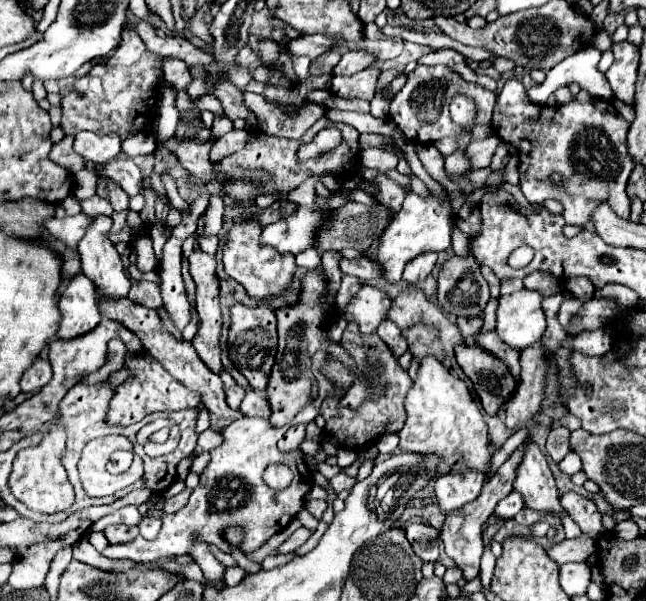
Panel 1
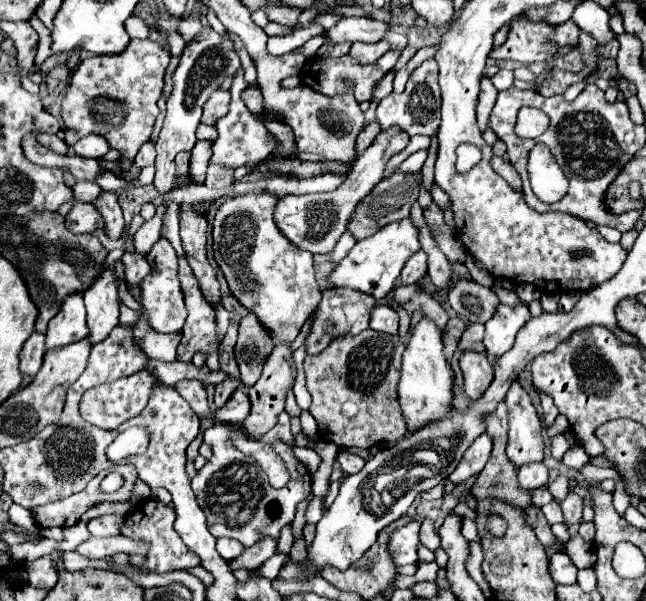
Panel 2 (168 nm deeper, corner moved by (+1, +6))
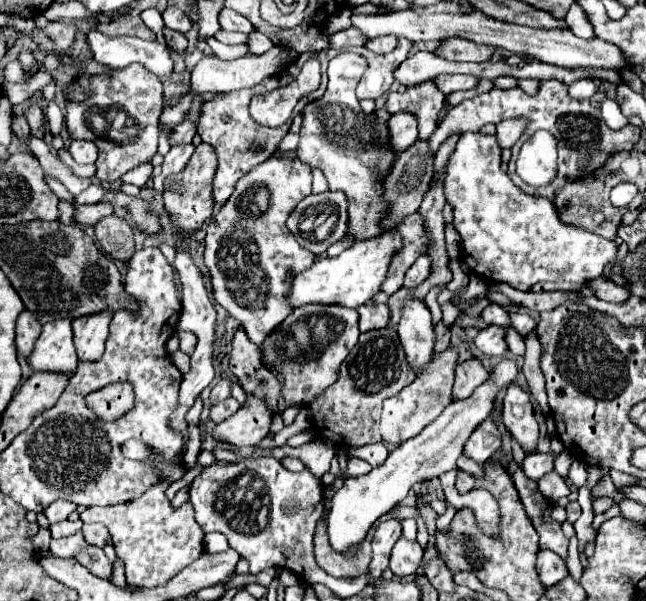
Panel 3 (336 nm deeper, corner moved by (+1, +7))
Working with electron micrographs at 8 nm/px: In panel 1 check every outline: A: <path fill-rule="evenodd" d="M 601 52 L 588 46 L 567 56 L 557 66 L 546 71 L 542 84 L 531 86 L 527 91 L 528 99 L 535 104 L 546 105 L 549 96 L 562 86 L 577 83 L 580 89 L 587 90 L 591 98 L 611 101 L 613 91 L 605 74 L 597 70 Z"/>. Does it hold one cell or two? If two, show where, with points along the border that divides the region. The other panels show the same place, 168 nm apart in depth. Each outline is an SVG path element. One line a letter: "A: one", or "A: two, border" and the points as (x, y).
A: one

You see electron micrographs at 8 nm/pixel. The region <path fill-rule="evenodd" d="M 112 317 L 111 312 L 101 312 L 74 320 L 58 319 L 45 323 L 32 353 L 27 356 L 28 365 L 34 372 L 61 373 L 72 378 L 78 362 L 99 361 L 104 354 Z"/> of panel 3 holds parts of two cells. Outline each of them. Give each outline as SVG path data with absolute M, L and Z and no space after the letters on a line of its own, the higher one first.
M101 312L72 320L73 342L78 362L99 361L105 351L111 312Z
M58 319L45 323L34 349L27 356L34 372L61 373L73 377L78 356L73 342L72 319Z

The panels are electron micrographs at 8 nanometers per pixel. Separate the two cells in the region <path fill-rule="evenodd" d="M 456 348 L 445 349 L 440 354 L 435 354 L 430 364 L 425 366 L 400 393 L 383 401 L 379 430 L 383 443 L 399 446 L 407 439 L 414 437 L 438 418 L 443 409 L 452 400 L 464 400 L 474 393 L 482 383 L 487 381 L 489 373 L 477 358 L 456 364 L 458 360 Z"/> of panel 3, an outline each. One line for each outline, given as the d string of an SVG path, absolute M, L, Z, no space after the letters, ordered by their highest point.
M450 346L442 353L435 354L430 364L416 375L414 381L411 381L400 393L383 401L379 418L379 430L383 443L399 446L407 439L418 435L424 427L435 421L443 409L450 404L453 400L451 396L458 354L457 349Z
M477 358L463 361L456 365L452 390L453 400L464 400L474 393L482 383L487 381L489 373Z

